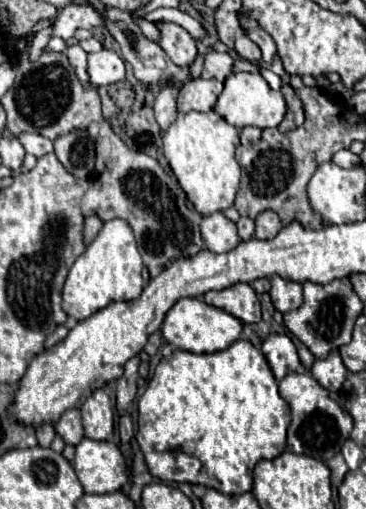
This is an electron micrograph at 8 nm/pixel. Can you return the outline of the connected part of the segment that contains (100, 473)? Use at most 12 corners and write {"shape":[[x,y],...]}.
{"shape":[[85,437],[73,469],[85,493],[115,493],[129,481],[111,441]]}

